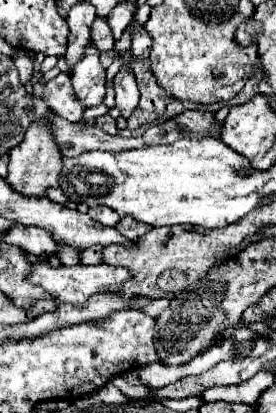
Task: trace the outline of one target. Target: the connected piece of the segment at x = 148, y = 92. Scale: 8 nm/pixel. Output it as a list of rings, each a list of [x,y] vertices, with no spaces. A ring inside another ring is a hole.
[[[133,62],[133,72],[137,76],[137,84],[141,90],[141,102],[133,116],[127,120],[129,130],[135,130],[143,124],[153,124],[157,118],[163,116],[167,106],[167,92],[157,84],[149,70],[149,62]]]

